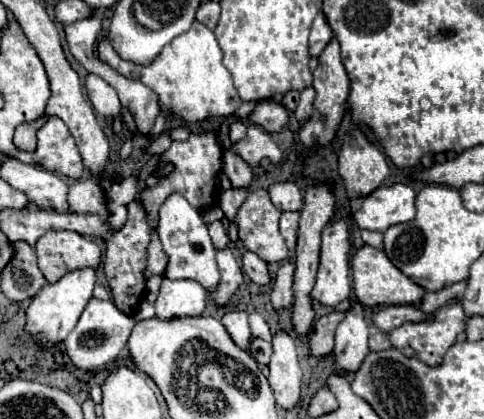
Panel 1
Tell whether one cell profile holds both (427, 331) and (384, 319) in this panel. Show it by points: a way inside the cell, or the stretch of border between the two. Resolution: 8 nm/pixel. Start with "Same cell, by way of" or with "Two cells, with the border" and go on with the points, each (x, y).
Two cells, with the border (389, 333), (392, 330), (394, 330), (394, 328), (399, 328), (400, 326), (402, 326), (402, 324), (432, 321), (435, 318), (434, 314)

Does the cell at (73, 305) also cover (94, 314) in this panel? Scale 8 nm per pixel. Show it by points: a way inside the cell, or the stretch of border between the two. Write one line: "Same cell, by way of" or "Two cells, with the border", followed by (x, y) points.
Two cells, with the border (63, 343), (68, 334), (76, 327), (82, 312), (84, 312), (88, 302), (93, 297)

